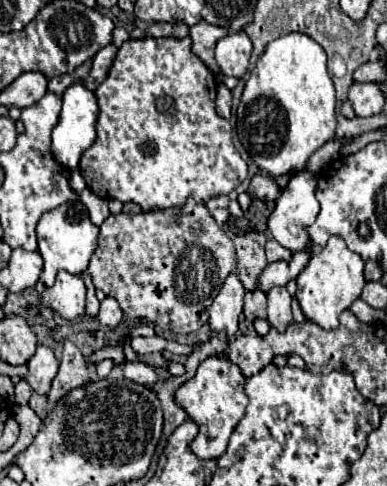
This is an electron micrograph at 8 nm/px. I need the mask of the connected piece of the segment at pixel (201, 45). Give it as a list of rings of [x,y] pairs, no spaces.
[[[205,21],[193,25],[189,29],[189,37],[191,37],[191,51],[195,51],[195,55],[213,71],[213,73],[221,73],[219,65],[215,63],[213,51],[219,39],[223,39],[227,35],[227,29],[217,27],[217,25],[209,25]]]

